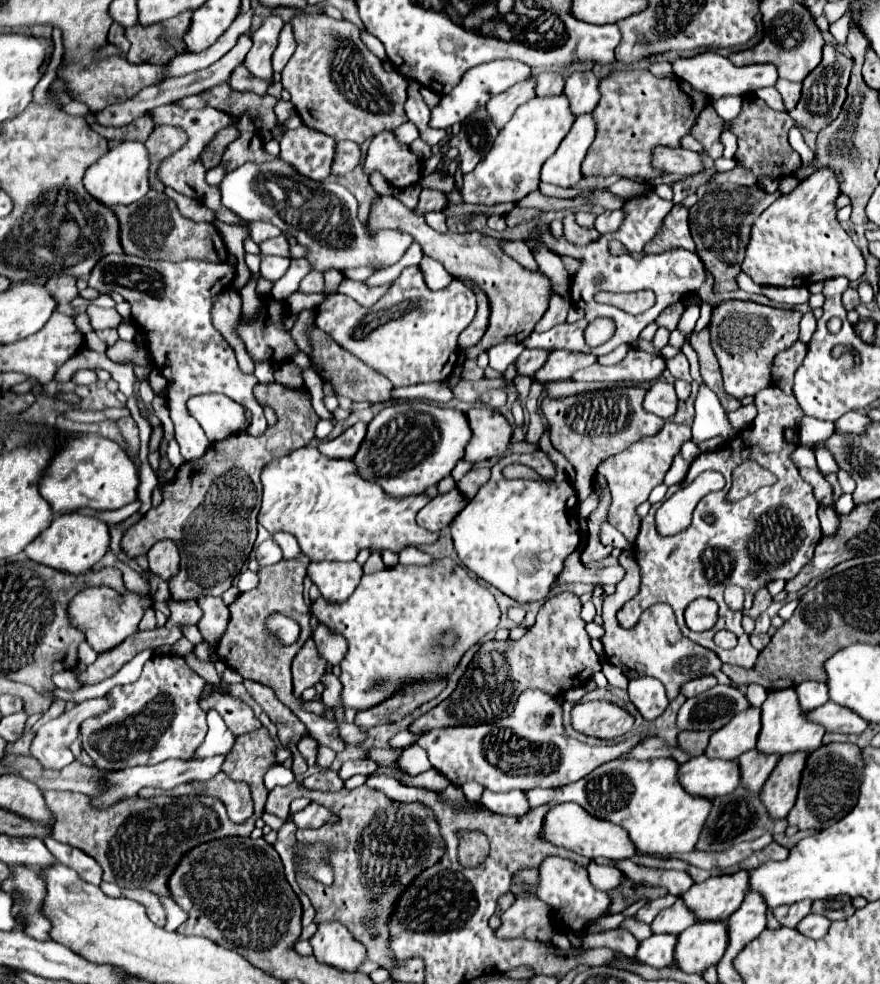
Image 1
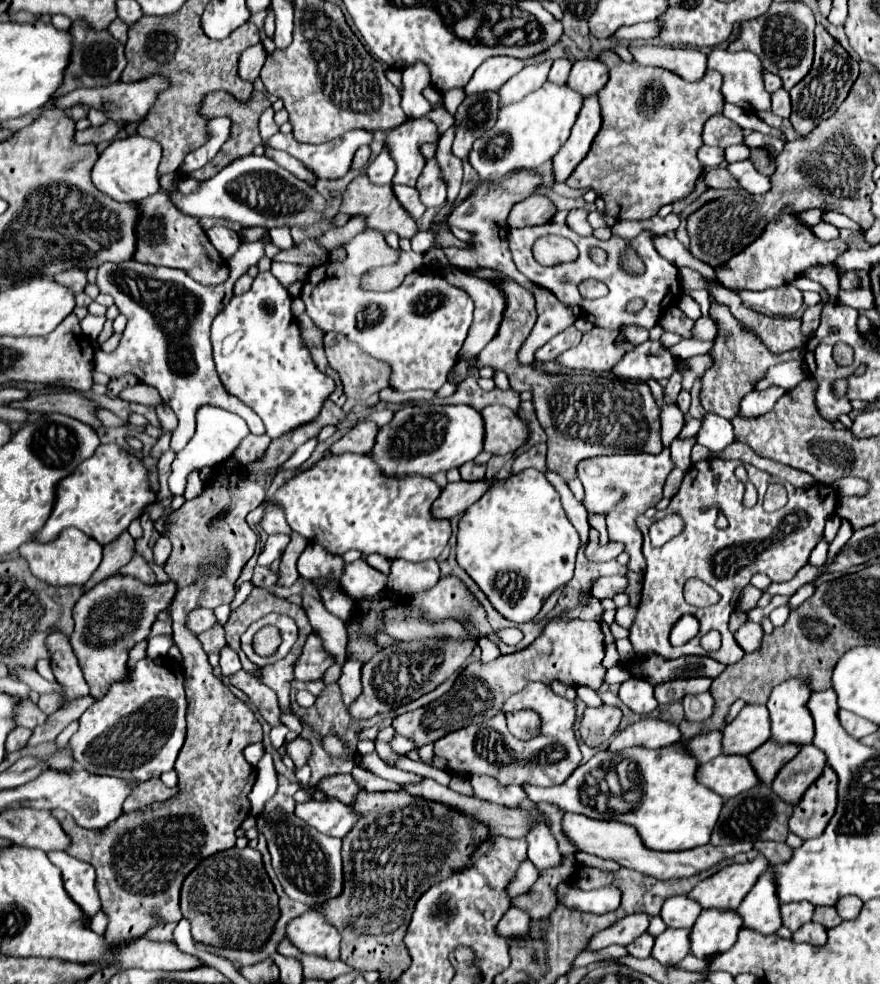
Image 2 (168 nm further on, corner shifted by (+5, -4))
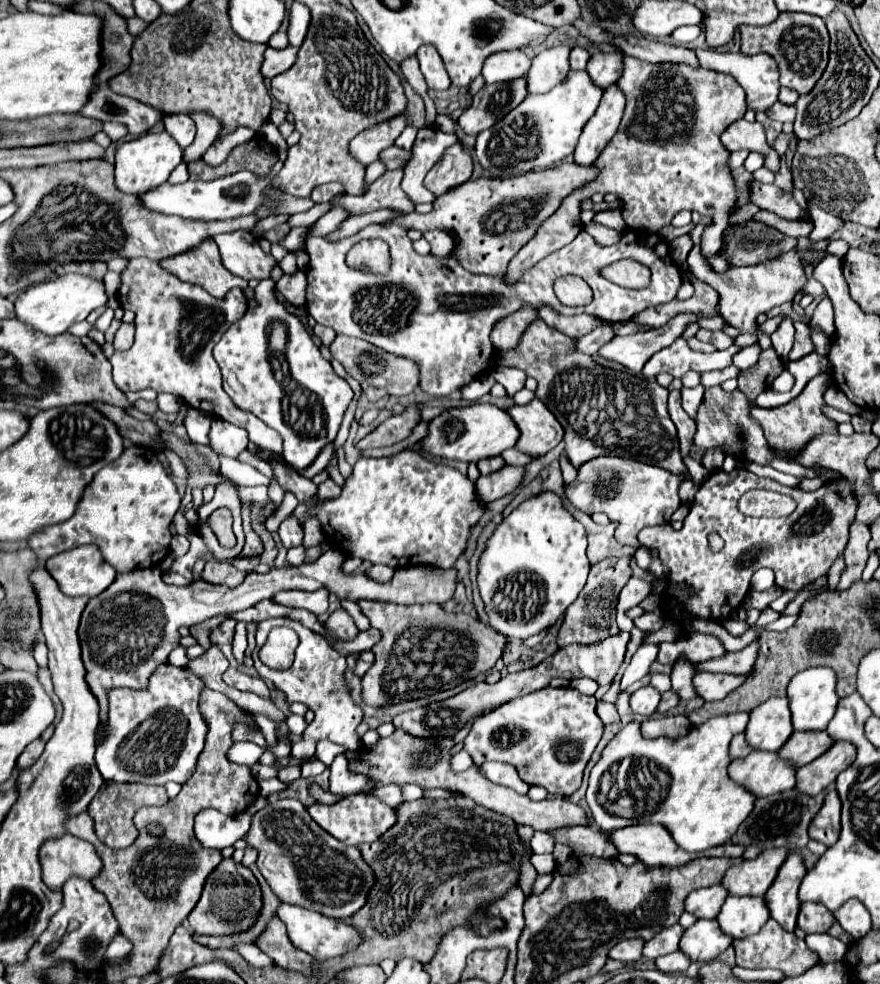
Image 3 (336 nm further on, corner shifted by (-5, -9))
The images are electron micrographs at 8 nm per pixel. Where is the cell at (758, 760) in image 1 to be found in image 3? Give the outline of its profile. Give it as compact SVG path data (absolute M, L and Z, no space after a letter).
M795 731L789 741L779 749L779 757L783 759L791 759L797 767L803 767L807 763L811 763L811 759L817 759L819 755L823 755L835 741L831 741L831 737L825 731Z

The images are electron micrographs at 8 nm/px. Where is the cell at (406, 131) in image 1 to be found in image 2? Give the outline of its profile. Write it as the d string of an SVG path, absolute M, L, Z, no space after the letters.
M497 56L491 60L485 60L469 80L469 84L463 88L465 96L473 96L477 92L495 92L499 90L511 76L515 76L525 66L523 60L517 58L505 58Z

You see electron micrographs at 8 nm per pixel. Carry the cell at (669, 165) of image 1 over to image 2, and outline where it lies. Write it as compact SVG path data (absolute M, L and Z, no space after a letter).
M715 166L711 170L705 170L701 180L711 188L739 188L735 178L723 166Z

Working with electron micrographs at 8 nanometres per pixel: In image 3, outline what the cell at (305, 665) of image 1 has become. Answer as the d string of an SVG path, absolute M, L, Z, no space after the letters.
M341 607L335 613L331 613L331 617L325 623L327 631L331 637L341 639L341 641L351 641L357 637L357 627L353 623L353 617Z

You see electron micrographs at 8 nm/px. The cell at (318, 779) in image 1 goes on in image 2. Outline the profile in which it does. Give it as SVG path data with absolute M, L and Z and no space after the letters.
M333 774L333 776L325 776L315 784L321 792L325 792L331 798L337 798L345 804L353 802L353 796L357 794L359 786L353 782L351 774Z

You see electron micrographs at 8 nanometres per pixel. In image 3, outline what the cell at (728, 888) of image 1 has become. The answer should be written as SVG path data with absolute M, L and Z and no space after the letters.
M787 847L763 849L759 857L733 865L721 883L729 889L731 895L765 895L787 855Z

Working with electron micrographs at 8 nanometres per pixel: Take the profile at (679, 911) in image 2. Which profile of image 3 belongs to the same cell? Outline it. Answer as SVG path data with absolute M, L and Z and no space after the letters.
M721 883L703 887L703 889L695 889L689 893L685 901L685 911L693 913L697 919L713 919L719 915L719 909L727 897L729 893Z

